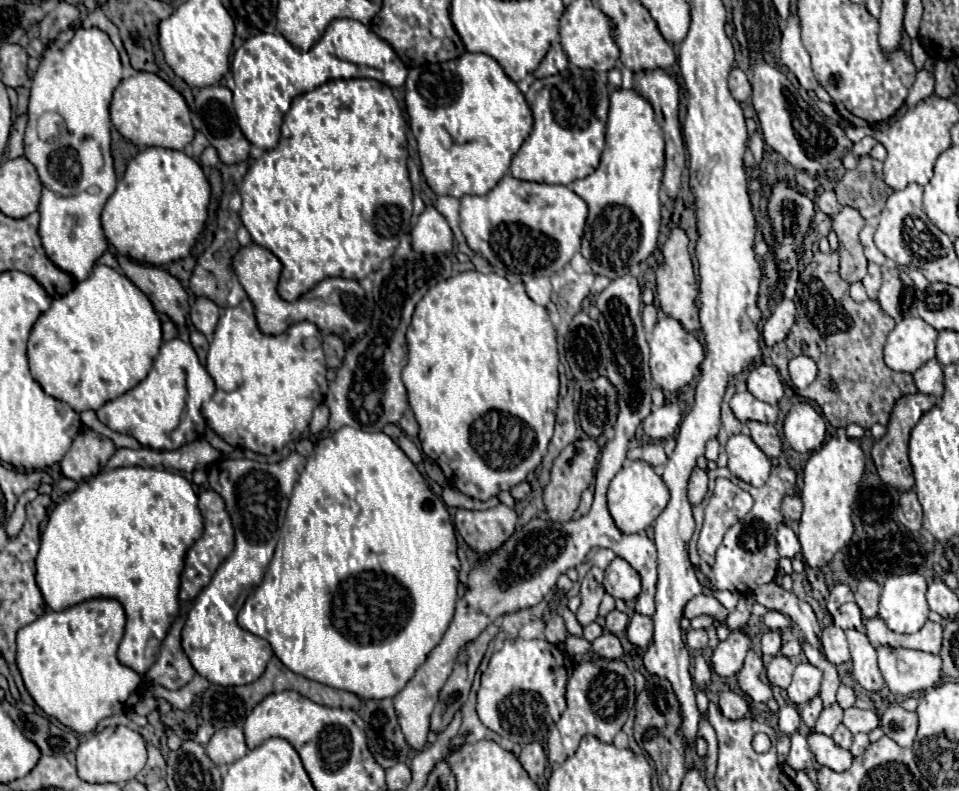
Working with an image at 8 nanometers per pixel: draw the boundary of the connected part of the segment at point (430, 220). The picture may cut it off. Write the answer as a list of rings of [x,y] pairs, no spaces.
[[[426,206],[424,212],[418,216],[416,226],[412,228],[412,250],[416,252],[428,252],[428,254],[438,254],[438,252],[448,252],[452,250],[450,246],[450,226],[448,220],[434,208]]]

